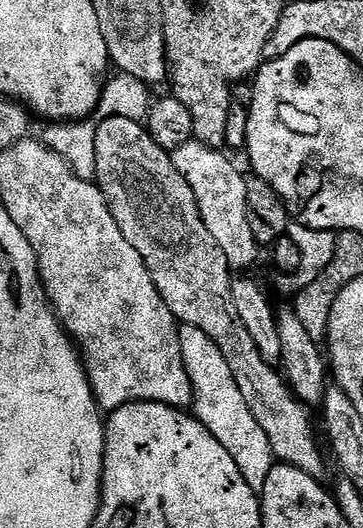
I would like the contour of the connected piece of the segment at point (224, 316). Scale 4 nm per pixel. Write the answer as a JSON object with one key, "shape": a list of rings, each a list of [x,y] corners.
{"shape":[[[106,115],[98,121],[96,131],[96,175],[94,181],[104,195],[106,206],[112,211],[112,219],[120,227],[124,239],[140,251],[144,259],[144,267],[148,267],[148,275],[152,275],[152,283],[156,283],[156,291],[168,303],[168,311],[172,311],[174,320],[182,325],[200,327],[216,347],[220,347],[220,355],[232,370],[232,379],[236,379],[236,387],[240,387],[240,395],[244,395],[244,403],[248,403],[248,411],[252,411],[252,419],[260,423],[264,435],[268,435],[268,443],[272,447],[275,458],[283,465],[300,467],[300,471],[308,471],[308,475],[316,478],[323,476],[326,461],[322,458],[322,449],[314,438],[314,429],[310,426],[307,406],[303,405],[294,392],[286,384],[285,376],[275,366],[264,363],[260,351],[256,351],[256,342],[248,335],[244,323],[240,323],[240,315],[236,315],[236,303],[232,303],[232,270],[224,251],[220,251],[220,243],[212,239],[208,227],[204,227],[204,219],[200,215],[200,207],[196,203],[196,195],[192,187],[176,171],[173,156],[161,149],[152,139],[142,121],[133,121],[128,115]]]}

